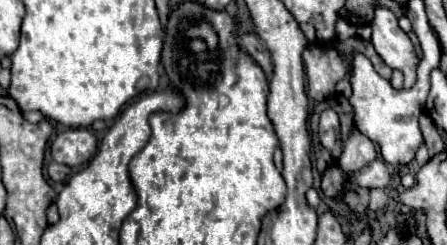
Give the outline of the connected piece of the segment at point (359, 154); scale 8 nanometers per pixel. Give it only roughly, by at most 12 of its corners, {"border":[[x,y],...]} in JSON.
{"border":[[356,131],[344,145],[338,165],[354,173],[378,157],[374,143]]}

